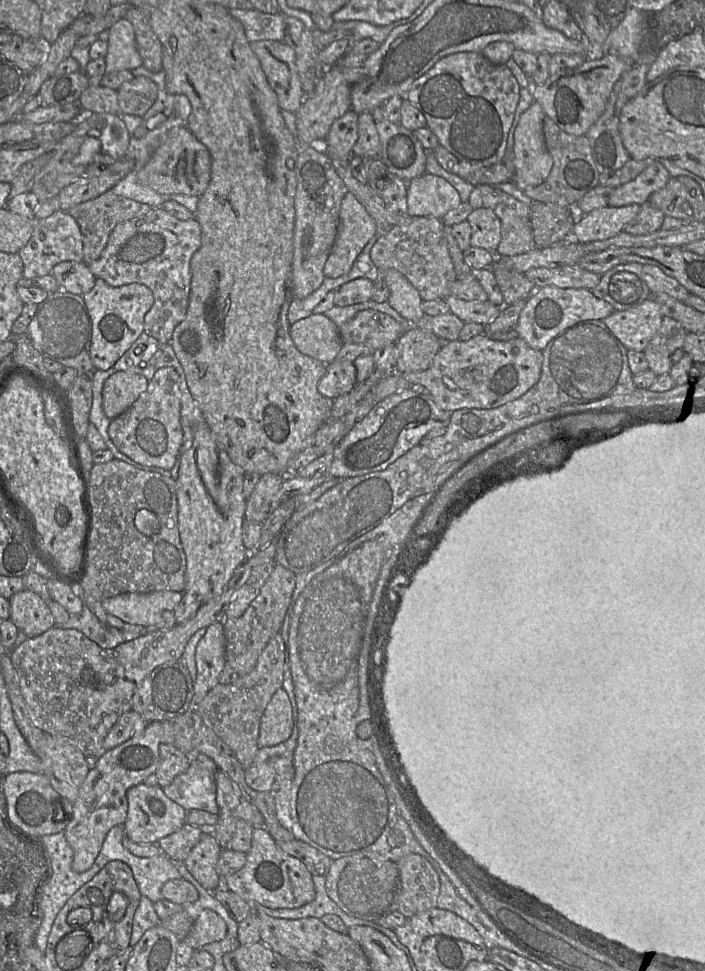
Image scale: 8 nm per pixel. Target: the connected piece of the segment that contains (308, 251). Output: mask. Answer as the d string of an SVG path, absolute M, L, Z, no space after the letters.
M319 145L301 146L296 159L295 172L296 192L294 197L295 223L293 234L292 288L294 298L303 299L318 289L325 279L323 267L337 235L341 202L348 189L337 174L332 159Z

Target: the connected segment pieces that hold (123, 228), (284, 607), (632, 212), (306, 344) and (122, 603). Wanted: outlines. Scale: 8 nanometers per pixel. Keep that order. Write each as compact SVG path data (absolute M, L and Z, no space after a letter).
M161 207L152 208L144 216L121 222L112 230L108 242L98 259L88 264L96 278L114 287L130 283L147 286L153 294L153 305L144 317L144 333L160 344L170 343L175 327L183 321L189 305L190 260L201 245L201 227L195 218L180 220Z
M276 563L260 593L244 614L234 619L224 619L226 662L240 675L249 674L256 666L258 657L273 635L282 627L296 584L296 574Z
M637 204L620 207L605 206L593 209L587 214L578 215L571 231L571 237L579 243L607 240L624 231L625 225L635 218L639 210L640 205Z
M314 314L290 325L290 337L304 355L325 365L333 362L343 346L339 327L324 314Z
M161 590L148 593L125 593L104 599L102 607L122 621L154 628L164 611L173 611L182 592Z

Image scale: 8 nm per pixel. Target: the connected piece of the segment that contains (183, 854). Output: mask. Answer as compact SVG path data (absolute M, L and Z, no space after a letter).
M185 823L179 831L161 838L157 844L172 861L184 862L205 831Z

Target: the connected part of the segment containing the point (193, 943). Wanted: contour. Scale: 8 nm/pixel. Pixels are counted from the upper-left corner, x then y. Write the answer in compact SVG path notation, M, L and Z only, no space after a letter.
M204 909L193 922L191 931L183 940L193 949L223 940L227 934L227 924L216 912Z

